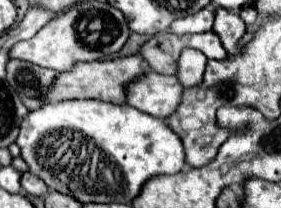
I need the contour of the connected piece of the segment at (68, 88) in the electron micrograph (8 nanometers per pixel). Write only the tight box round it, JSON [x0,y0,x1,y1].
[39,56,145,102]

